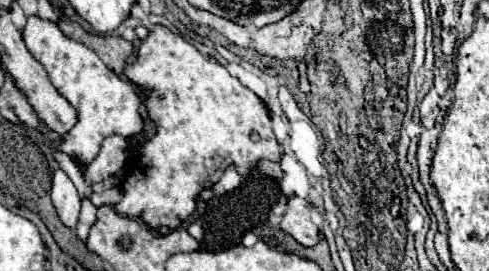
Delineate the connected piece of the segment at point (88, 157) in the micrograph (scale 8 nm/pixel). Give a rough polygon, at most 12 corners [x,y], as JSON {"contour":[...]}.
{"contour":[[57,23],[22,37],[77,110],[59,138],[79,164],[143,130],[143,96]]}

